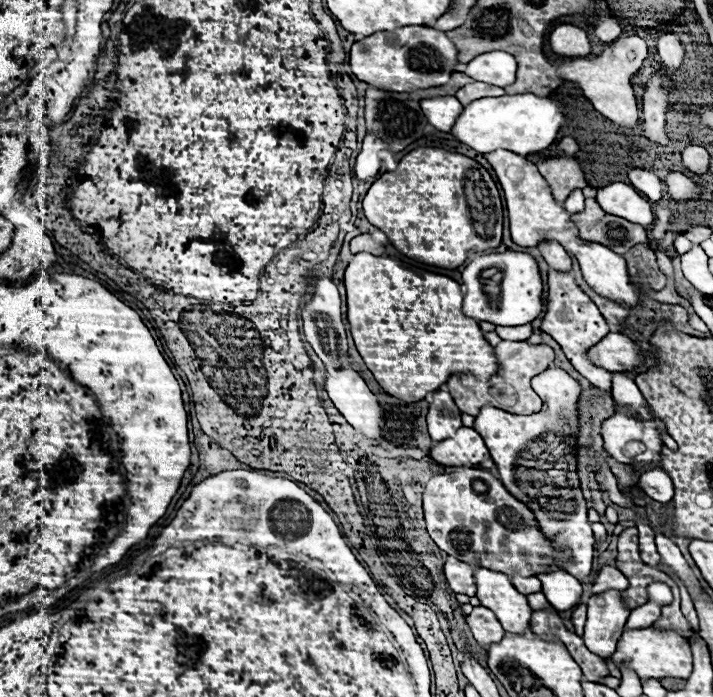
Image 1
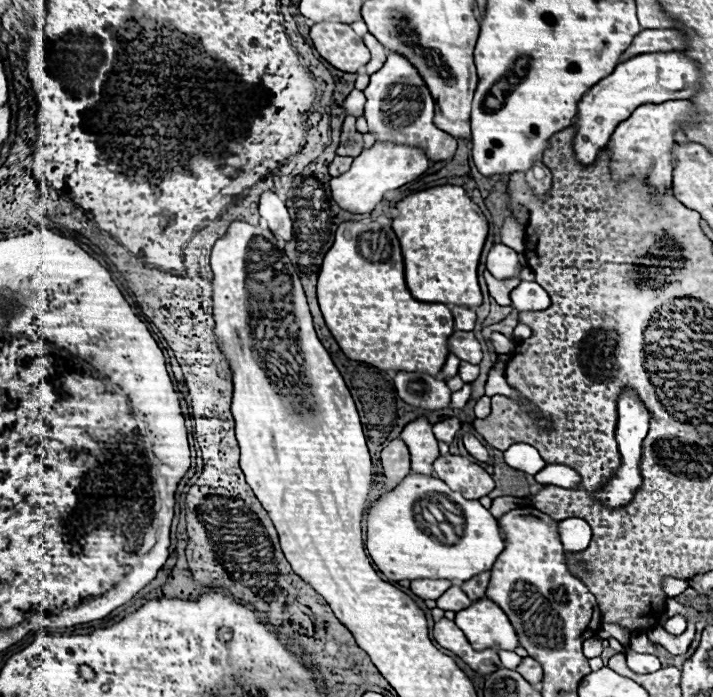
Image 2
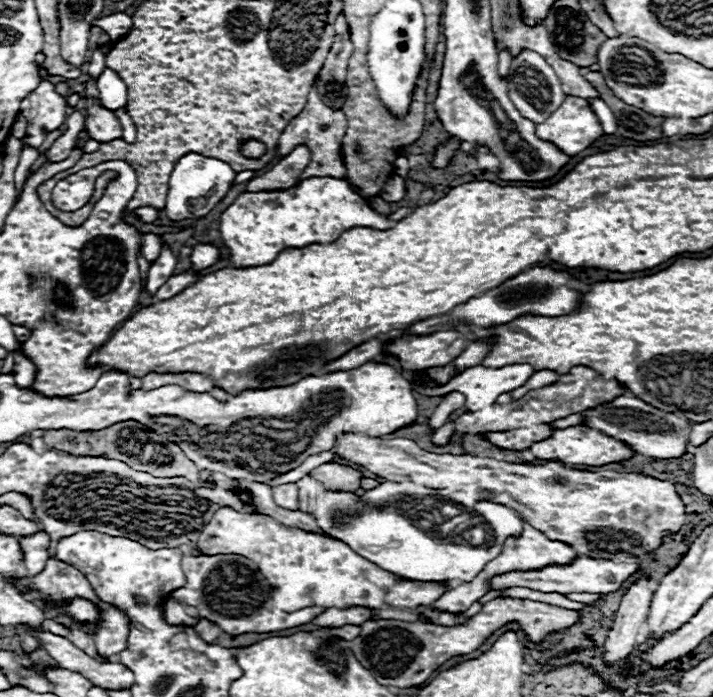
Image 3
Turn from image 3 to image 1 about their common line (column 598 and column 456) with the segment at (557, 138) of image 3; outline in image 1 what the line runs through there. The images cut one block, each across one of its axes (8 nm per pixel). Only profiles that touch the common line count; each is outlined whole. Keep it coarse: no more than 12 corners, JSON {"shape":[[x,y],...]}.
{"shape":[[536,94],[474,100],[452,134],[480,154],[546,150],[566,122]]}

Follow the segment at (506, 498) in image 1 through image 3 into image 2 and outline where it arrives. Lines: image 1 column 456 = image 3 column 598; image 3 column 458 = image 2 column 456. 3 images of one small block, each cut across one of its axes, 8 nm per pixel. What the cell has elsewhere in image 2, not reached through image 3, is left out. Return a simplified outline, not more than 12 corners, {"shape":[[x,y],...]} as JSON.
{"shape":[[440,456],[436,476],[468,500],[494,490],[492,476],[464,456]]}

